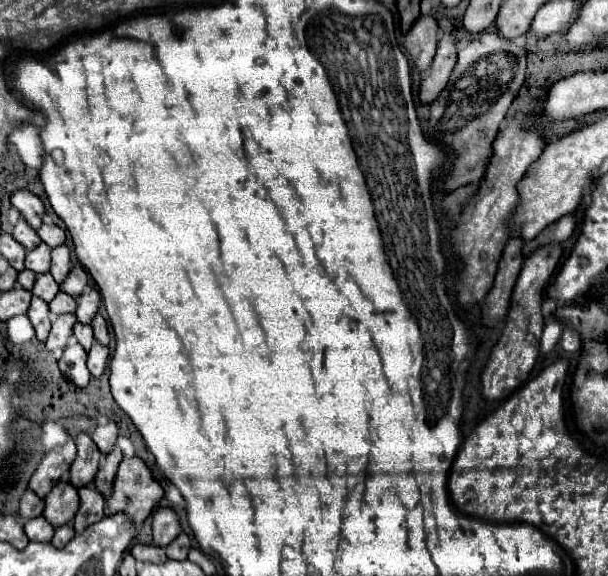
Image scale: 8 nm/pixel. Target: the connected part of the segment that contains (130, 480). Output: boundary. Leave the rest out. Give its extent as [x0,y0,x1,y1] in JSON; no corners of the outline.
[107,459,163,523]

